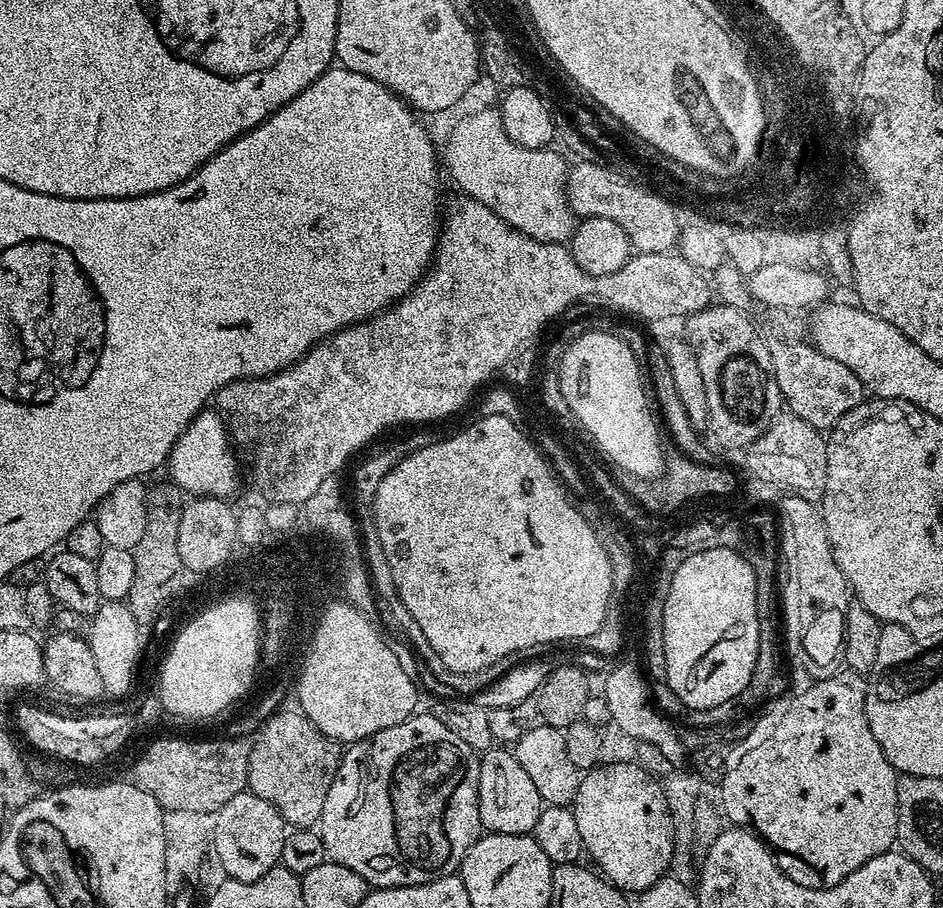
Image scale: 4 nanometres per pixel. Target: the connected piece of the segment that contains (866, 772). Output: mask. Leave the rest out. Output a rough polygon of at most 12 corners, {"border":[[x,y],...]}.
{"border":[[809,683],[733,776],[729,825],[829,888],[897,843],[868,685]]}

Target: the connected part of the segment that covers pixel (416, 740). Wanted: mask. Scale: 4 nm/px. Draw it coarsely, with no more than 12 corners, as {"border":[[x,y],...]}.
{"border":[[427,710],[347,745],[318,825],[373,889],[459,873],[480,756]]}

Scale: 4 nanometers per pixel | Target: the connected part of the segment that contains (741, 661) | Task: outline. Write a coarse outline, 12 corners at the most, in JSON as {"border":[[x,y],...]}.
{"border":[[701,547],[674,577],[662,665],[684,708],[749,691],[756,575]]}

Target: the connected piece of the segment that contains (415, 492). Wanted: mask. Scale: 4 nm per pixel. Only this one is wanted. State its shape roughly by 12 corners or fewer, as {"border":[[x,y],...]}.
{"border":[[481,416],[370,501],[415,631],[458,674],[584,642],[603,542]]}

